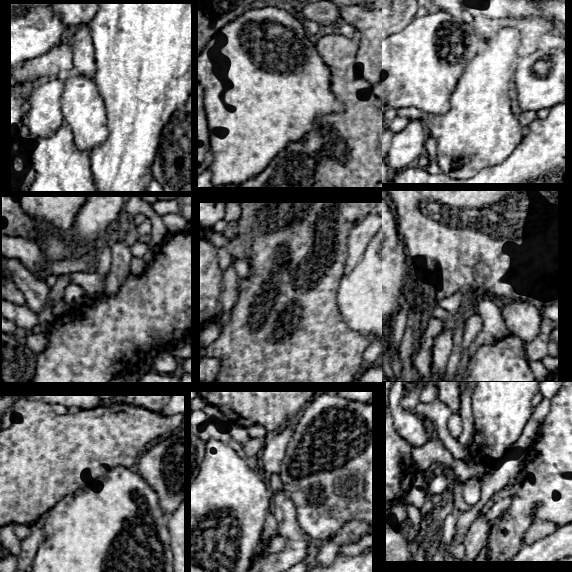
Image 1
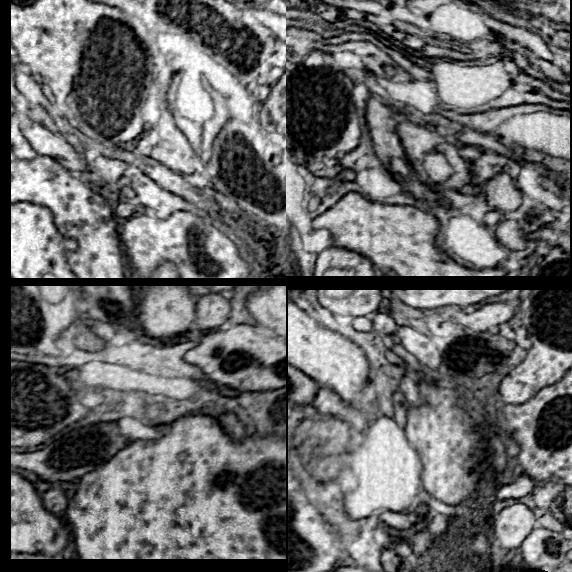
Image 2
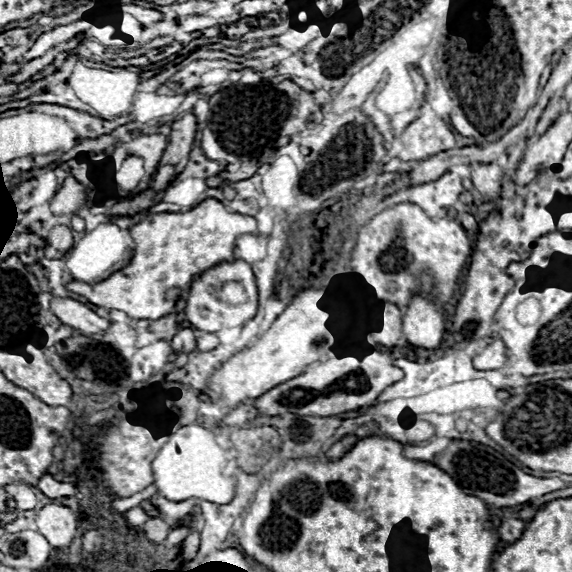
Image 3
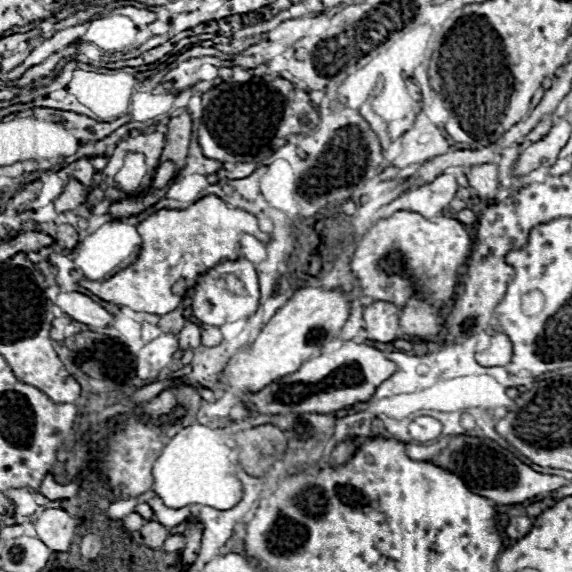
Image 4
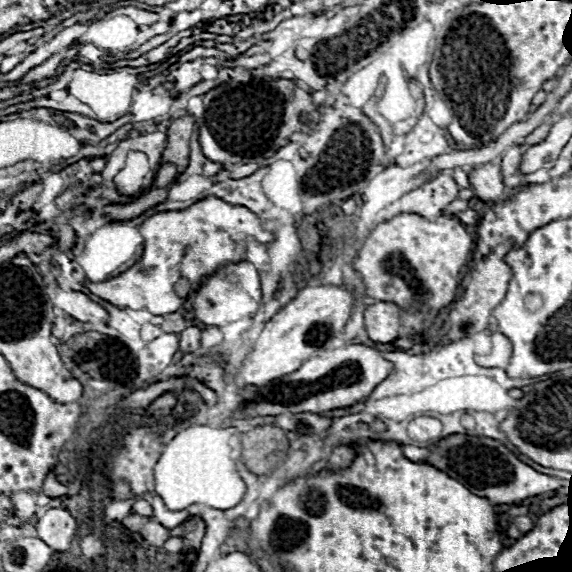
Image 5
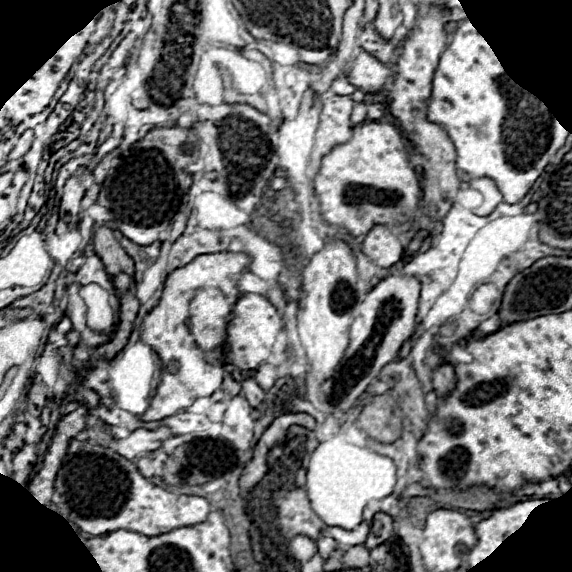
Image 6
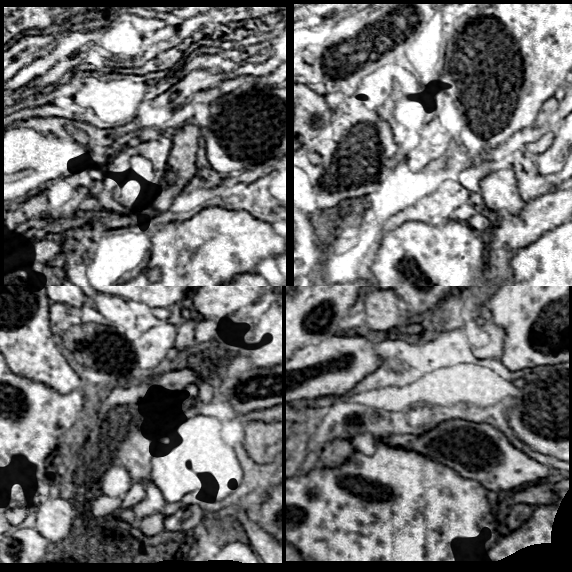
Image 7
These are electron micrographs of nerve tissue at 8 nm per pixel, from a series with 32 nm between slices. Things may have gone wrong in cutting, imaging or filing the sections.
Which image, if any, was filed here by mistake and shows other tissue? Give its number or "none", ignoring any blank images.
1

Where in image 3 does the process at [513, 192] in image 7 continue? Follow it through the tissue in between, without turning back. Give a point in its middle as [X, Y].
[489, 180]

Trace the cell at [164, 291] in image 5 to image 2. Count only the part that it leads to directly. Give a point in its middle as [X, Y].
[393, 236]

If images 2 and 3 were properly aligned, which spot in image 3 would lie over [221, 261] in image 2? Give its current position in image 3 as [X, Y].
[373, 252]

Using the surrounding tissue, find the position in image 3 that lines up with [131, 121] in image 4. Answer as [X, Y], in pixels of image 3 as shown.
[134, 121]

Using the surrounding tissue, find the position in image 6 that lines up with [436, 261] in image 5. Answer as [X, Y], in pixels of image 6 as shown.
[380, 166]

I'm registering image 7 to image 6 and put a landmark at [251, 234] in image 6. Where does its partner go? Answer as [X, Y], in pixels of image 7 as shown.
[303, 228]

